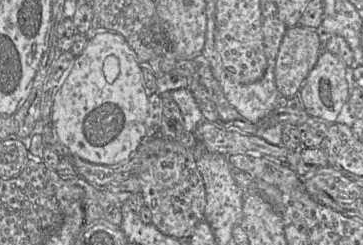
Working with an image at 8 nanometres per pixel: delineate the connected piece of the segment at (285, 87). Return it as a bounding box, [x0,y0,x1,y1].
[275,24,323,98]

